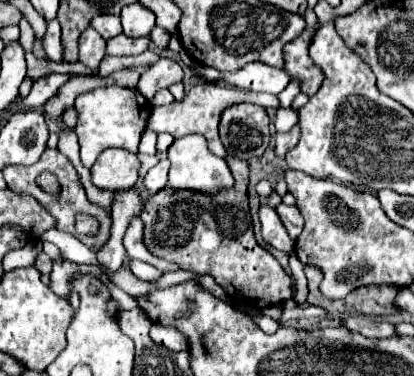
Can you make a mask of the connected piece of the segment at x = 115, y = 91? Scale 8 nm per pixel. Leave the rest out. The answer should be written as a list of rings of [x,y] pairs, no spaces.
[[[107,86],[107,88],[95,88],[91,92],[79,94],[75,98],[75,108],[79,112],[77,122],[77,136],[81,146],[81,162],[85,168],[91,168],[97,160],[97,156],[107,148],[125,148],[129,152],[137,152],[139,138],[147,126],[151,104],[141,96],[135,88],[121,88],[121,86]]]

